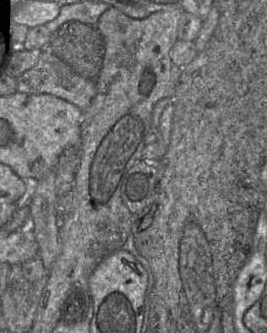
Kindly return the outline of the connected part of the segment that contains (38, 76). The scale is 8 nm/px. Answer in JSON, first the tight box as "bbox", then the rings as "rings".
{"bbox":[16,50,96,111],"rings":[[[47,50],[39,53],[37,64],[24,78],[16,80],[16,93],[26,95],[48,94],[86,111],[95,95],[96,83],[77,75],[71,68]]]}

